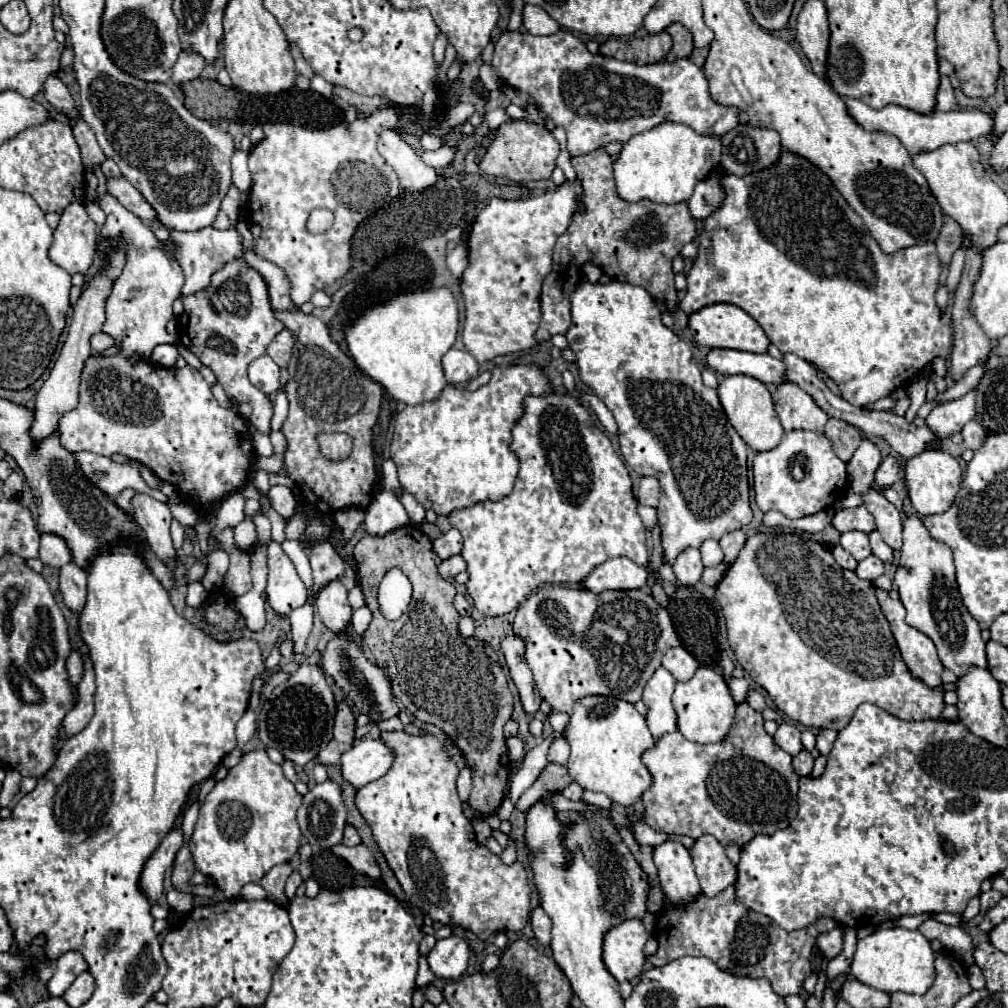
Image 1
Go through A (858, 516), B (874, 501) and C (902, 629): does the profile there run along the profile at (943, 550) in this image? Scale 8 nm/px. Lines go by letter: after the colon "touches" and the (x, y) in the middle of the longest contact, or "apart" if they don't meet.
A: apart
B: touches (901, 538)
C: touches (922, 633)

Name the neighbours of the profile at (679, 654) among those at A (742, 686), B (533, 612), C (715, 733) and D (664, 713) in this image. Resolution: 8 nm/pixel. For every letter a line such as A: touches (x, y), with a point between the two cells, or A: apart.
A: apart
B: touches (666, 651)
C: touches (690, 678)
D: touches (670, 673)

